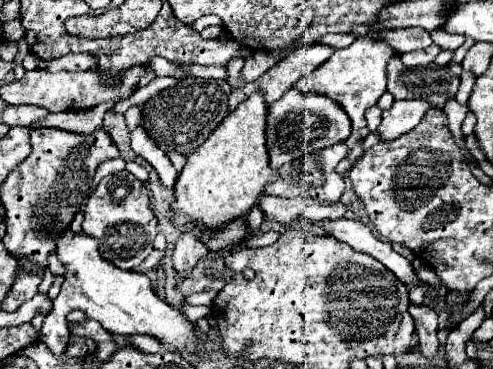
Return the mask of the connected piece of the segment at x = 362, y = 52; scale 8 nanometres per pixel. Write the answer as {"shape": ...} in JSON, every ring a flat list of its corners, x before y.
{"shape":[[370,36,356,38,348,48,336,50,326,64,316,68,312,74,298,80,298,90,304,94,320,94,332,98,350,118,354,130,366,126,364,112,374,106,378,98,386,92,386,64,394,58,394,50,384,40,374,40]]}

